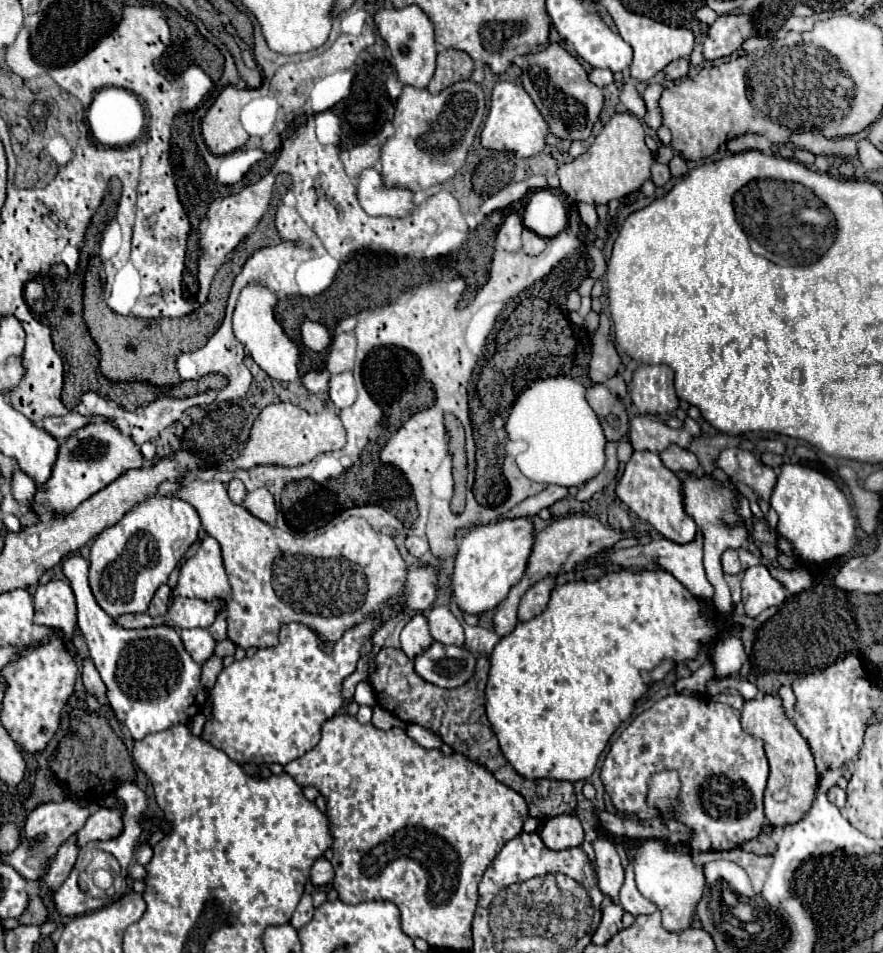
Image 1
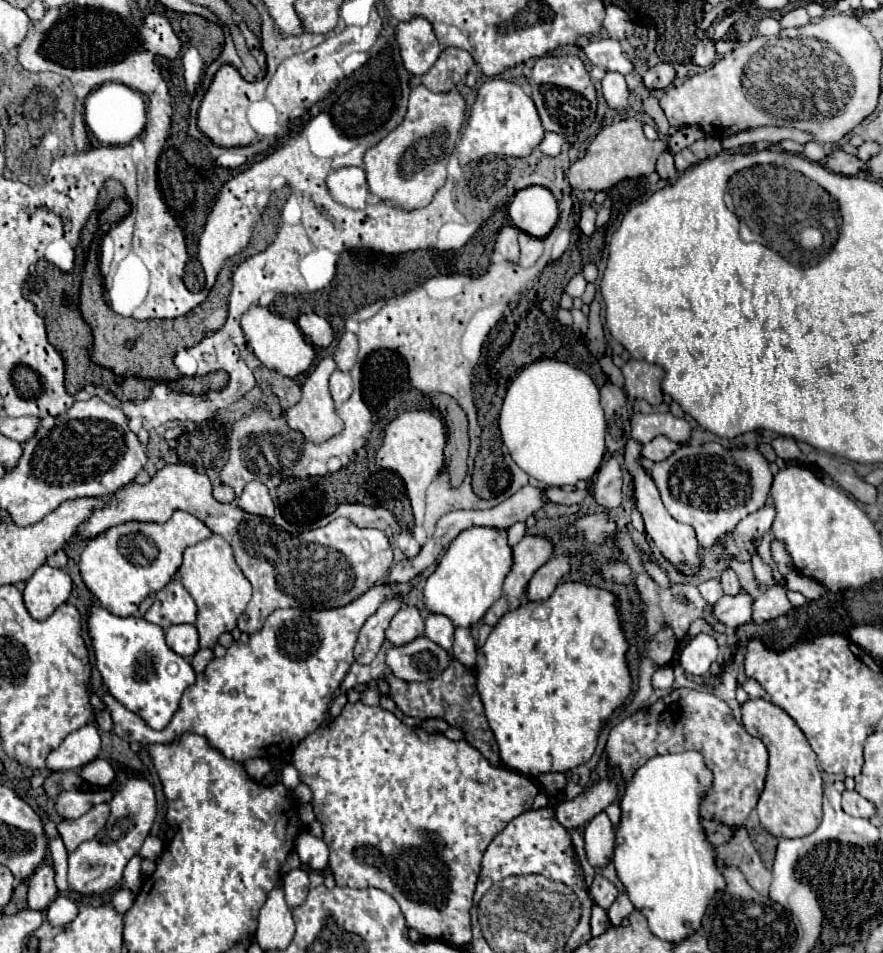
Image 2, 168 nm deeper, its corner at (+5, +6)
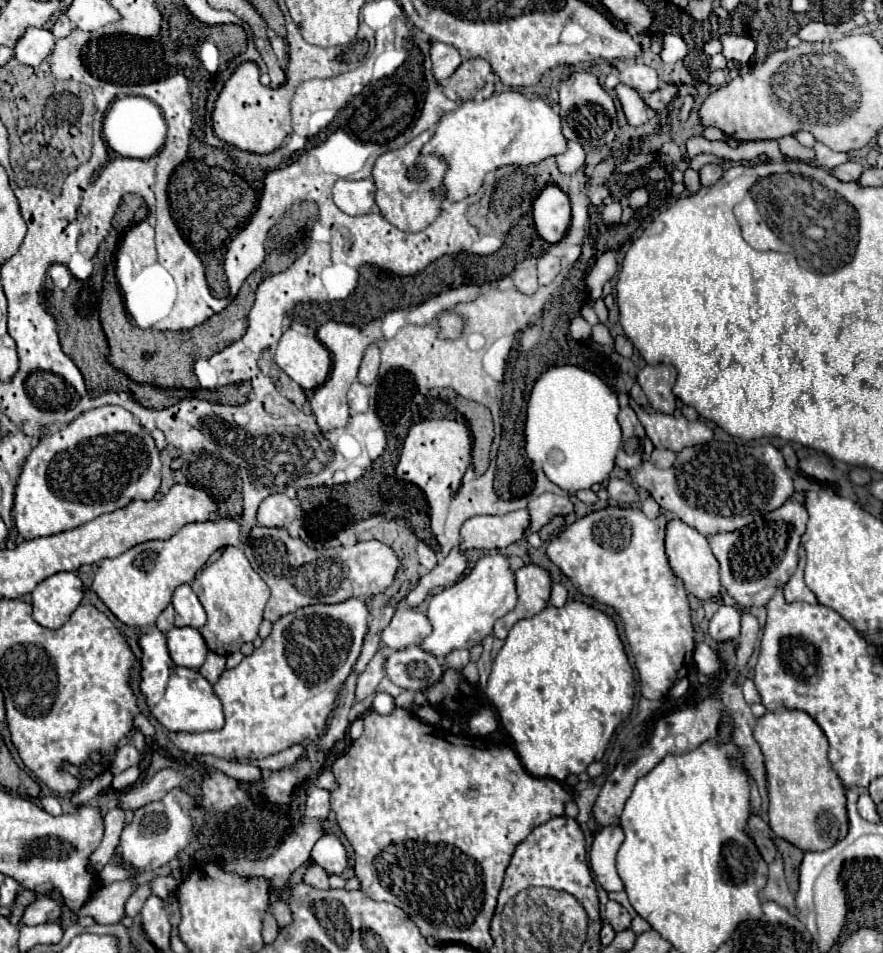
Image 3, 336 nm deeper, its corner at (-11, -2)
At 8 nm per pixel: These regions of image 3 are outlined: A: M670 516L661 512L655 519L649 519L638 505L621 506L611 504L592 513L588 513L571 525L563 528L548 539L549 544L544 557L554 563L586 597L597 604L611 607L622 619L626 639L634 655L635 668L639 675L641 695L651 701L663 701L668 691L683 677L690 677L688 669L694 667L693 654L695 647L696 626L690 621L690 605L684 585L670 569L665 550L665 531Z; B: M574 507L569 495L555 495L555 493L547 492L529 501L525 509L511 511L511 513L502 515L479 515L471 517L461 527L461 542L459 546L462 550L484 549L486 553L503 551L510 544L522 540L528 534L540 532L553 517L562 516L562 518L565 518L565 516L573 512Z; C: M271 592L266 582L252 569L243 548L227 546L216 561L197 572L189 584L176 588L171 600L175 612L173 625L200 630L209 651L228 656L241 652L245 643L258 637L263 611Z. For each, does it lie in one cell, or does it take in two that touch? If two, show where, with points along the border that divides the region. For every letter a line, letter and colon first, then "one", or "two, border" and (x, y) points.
A: one
B: two, border (526, 508), (528, 521), (527, 527), (523, 532), (524, 536)
C: two, border (189, 584), (206, 615), (206, 621), (199, 629)

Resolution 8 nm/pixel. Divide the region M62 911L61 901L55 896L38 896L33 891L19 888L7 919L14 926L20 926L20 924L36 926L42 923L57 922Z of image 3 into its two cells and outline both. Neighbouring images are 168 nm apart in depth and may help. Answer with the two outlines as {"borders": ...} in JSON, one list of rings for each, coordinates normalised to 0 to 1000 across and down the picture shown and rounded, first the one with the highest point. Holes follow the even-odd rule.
{"borders":[[[[22,932],[22,937],[18,940],[18,944],[12,950],[12,958],[8,964],[16,970],[16,972],[23,972],[25,965],[25,959],[27,954],[31,954],[32,950],[35,950],[39,944],[43,943],[43,939],[32,933]]],[[[43,940],[42,944],[27,954],[24,970],[41,972],[48,969],[65,967],[70,956],[69,945],[62,940]]]]}

